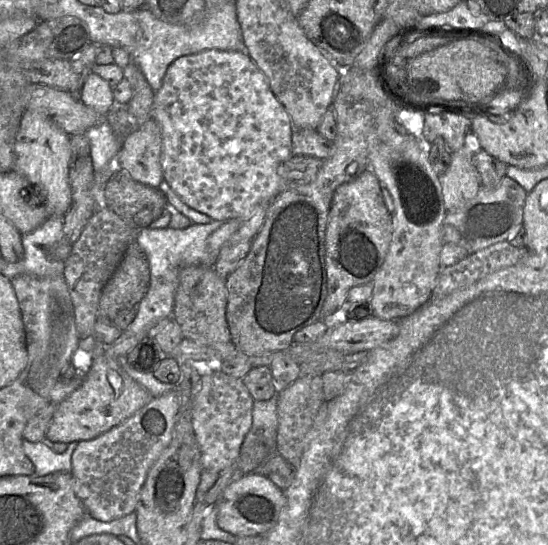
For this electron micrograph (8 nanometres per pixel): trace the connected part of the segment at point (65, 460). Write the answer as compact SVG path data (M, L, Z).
M23 440L23 450L34 466L34 475L45 476L55 472L71 473L72 453L78 442L71 442L63 453L56 453L42 442Z

